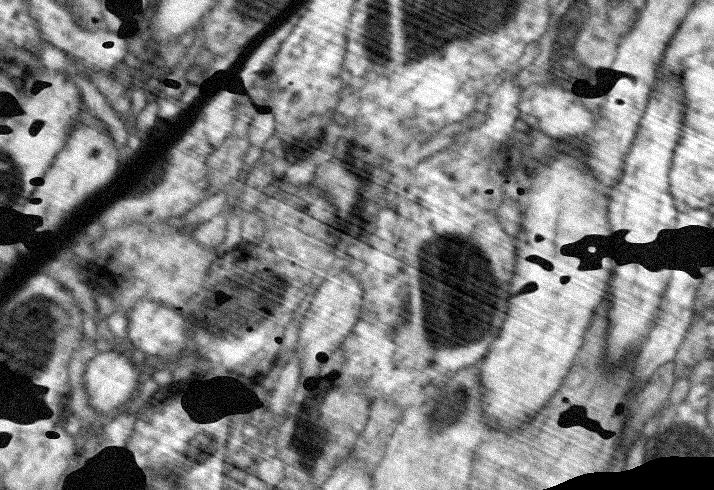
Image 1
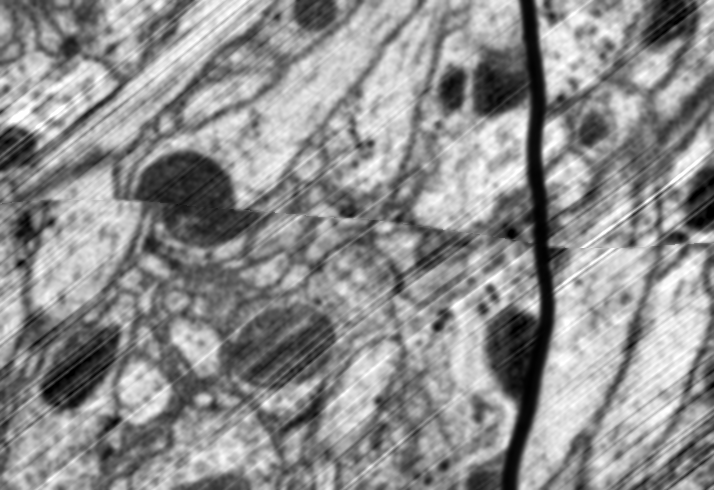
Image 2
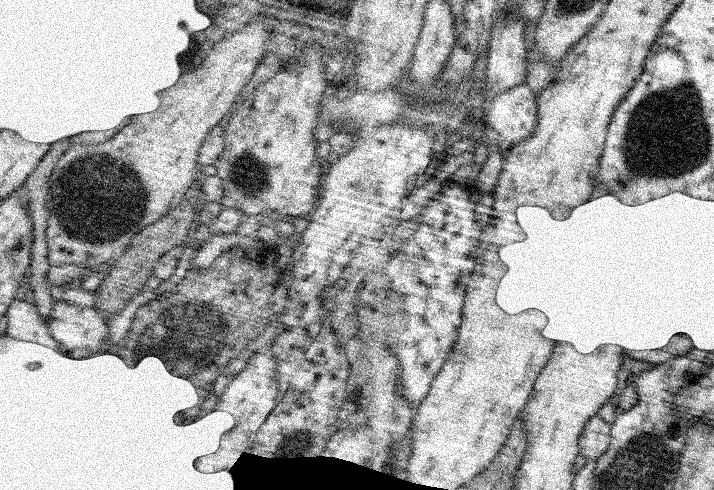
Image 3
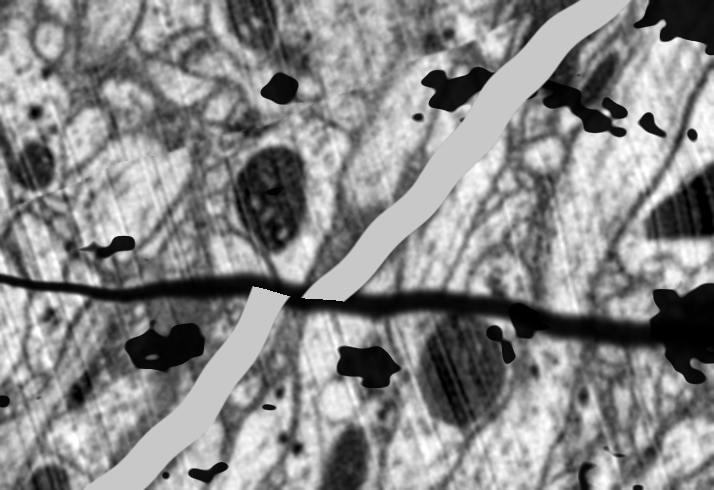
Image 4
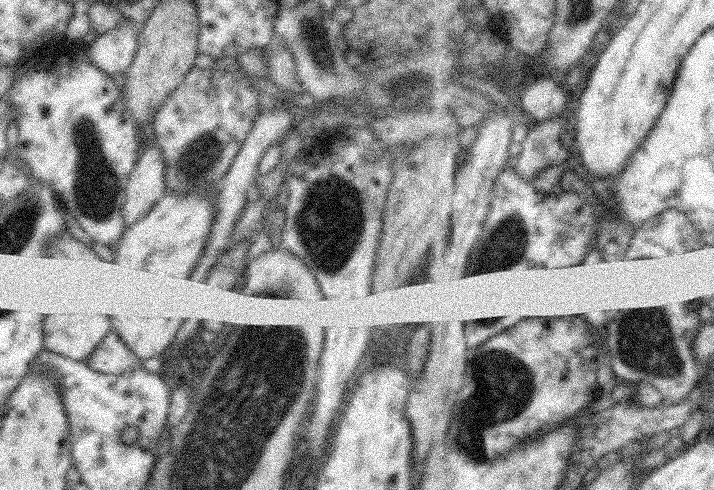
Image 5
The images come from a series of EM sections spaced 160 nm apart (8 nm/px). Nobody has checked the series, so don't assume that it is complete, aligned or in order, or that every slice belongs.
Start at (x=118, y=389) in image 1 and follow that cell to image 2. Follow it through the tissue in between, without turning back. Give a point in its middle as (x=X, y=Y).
(x=145, y=392)

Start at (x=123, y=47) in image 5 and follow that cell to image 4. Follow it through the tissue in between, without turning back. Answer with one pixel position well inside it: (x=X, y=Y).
(x=50, y=37)

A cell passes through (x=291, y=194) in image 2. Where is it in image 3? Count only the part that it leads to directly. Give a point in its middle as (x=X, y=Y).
(x=128, y=276)

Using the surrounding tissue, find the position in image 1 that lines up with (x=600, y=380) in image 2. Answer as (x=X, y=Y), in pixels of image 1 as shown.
(x=585, y=308)

